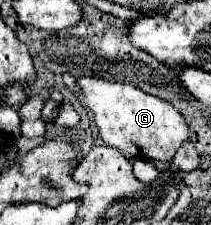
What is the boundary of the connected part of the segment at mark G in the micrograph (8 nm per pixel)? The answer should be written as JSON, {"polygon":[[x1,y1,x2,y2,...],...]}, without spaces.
{"polygon":[[88,76,76,78,76,84,82,92,78,100,86,110,94,114,94,122,100,130,102,142,106,146,118,148,128,158,142,156,152,162,168,164,174,158,178,146,182,146,182,142,186,142,190,136,188,124,170,102,150,96,140,88,134,88,132,84,106,82,102,78]]}

